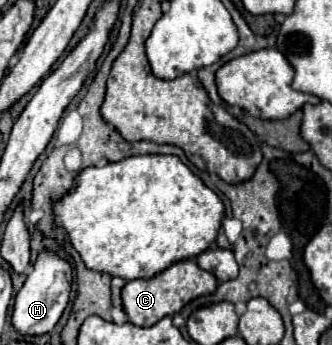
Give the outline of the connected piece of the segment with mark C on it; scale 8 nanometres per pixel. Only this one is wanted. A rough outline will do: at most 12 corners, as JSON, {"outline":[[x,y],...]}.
{"outline":[[194,259],[128,281],[130,323],[150,327],[218,281]]}

